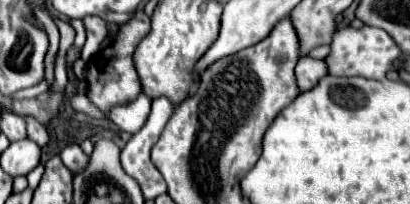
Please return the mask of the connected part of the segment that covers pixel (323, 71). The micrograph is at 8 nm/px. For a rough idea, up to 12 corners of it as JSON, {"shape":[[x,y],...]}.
{"shape":[[299,59],[295,73],[301,91],[329,75],[325,61]]}

